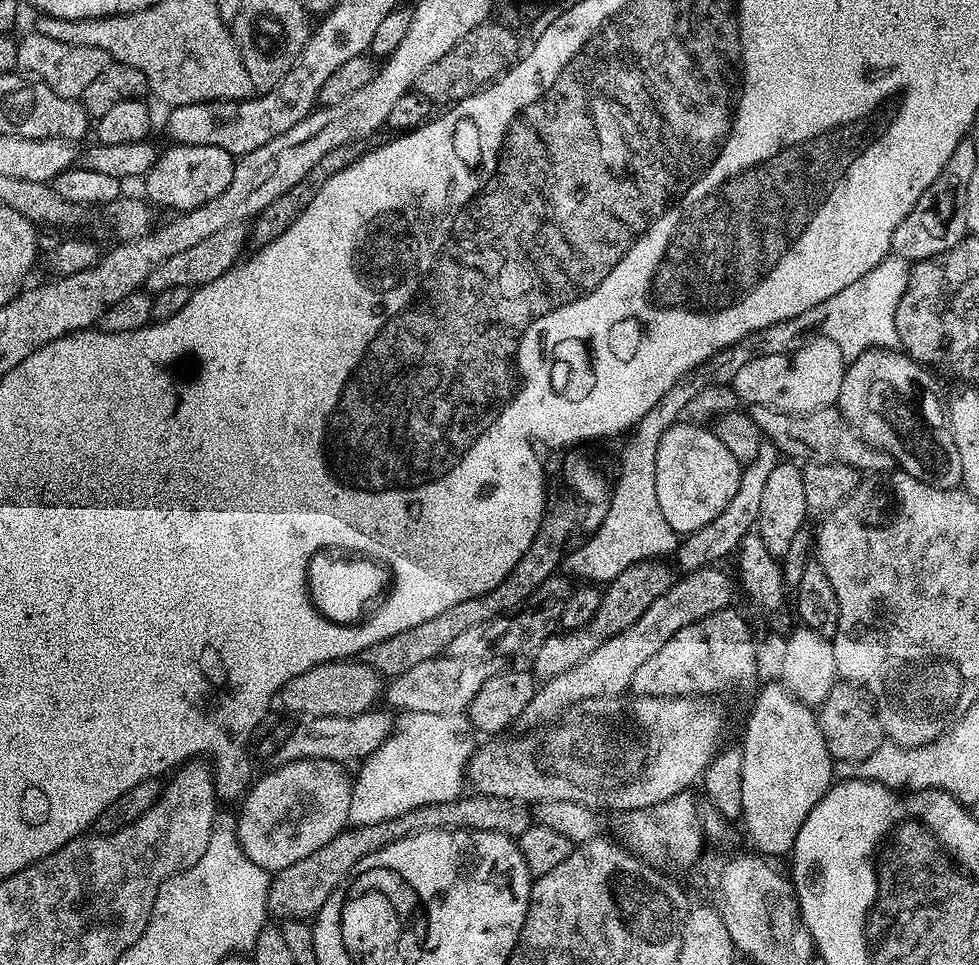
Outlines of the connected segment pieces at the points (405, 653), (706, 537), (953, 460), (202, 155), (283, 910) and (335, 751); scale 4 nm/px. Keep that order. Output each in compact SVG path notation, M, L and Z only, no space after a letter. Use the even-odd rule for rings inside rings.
M556 474L553 480L551 477L544 489L544 517L538 526L538 534L534 534L534 542L530 542L526 554L518 558L518 562L504 573L496 585L489 588L486 594L478 594L474 598L466 598L466 602L458 602L458 606L450 606L450 610L414 626L414 630L402 630L402 634L394 634L394 638L386 638L386 642L370 646L362 653L363 663L379 672L381 677L401 676L421 662L430 662L436 656L445 655L450 642L454 642L454 638L461 636L465 630L483 626L486 622L515 613L521 606L527 605L524 603L555 574L556 567L565 563L570 548L568 539L572 531L575 533L578 528L577 513L578 497L565 484L563 475Z
M763 441L759 448L758 455L741 469L738 490L730 504L726 506L718 518L702 526L701 530L685 535L677 545L674 553L675 563L680 563L681 573L693 572L699 568L706 568L720 562L724 556L729 556L737 551L742 538L749 535L759 521L761 512L763 487L770 478L770 472L780 462L779 449L771 441ZM677 560L677 561L676 561Z
M872 348L868 352L863 352L858 359L851 361L845 367L838 407L841 414L846 418L848 425L863 438L865 445L870 448L877 448L885 457L893 456L900 463L897 464L899 471L910 474L935 488L960 488L962 484L962 458L958 458L958 446L954 446L954 434L952 433L952 427L948 425L945 401L943 399L940 401L940 392L936 389L936 380L928 372L931 371L925 365L919 364L918 361L912 359L903 351L890 348Z
M172 144L165 152L163 149L157 155L154 166L142 178L145 192L143 195L157 209L173 208L171 211L176 214L189 212L210 202L210 198L218 198L218 194L222 194L226 186L230 186L235 169L234 157L218 146Z
M462 794L456 800L430 804L426 808L415 808L400 816L397 820L389 820L378 825L361 824L349 827L336 835L333 840L326 842L322 850L314 850L310 858L302 858L302 862L294 862L294 866L286 866L280 872L275 873L268 882L268 910L277 921L306 920L311 921L320 907L334 894L334 890L348 877L348 871L362 858L374 854L380 848L393 844L395 840L401 840L404 836L412 836L416 832L426 830L438 830L439 828L460 828L464 832L500 832L503 836L519 838L531 824L534 823L534 812L525 801L511 800L510 798L494 798L493 796L481 796L479 794Z
M388 710L380 711L363 712L346 718L314 716L301 719L300 725L297 723L293 727L290 738L286 738L286 742L276 751L275 763L289 764L292 760L333 760L347 765L348 760L362 762L367 756L374 754L374 750L378 750L378 746L382 746L382 742L386 742L386 738L392 733L393 713Z

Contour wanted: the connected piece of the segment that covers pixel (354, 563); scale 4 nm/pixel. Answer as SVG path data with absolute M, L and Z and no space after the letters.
M328 548L314 558L310 582L312 594L307 600L313 611L326 622L346 628L364 628L364 624L372 624L372 620L384 612L382 590L397 585L392 568L382 558L362 552L338 552L338 548Z

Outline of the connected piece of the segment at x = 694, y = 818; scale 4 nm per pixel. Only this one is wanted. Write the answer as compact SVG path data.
M691 791L680 792L656 806L619 813L615 817L615 839L653 866L664 866L667 860L673 860L676 864L690 864L696 859L699 861L706 841L704 827L700 824L698 800L692 795Z

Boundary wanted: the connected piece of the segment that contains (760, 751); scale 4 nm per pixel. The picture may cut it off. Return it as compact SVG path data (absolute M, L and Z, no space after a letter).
M779 682L768 684L756 696L756 701L752 704L752 709L748 712L748 721L744 724L744 741L742 741L744 757L742 758L742 828L746 833L750 844L753 844L757 853L763 854L765 857L773 858L772 856L787 857L792 851L794 842L798 838L798 830L802 830L802 822L806 820L810 814L810 810L814 810L814 806L821 798L823 798L828 789L834 783L834 761L830 750L826 750L826 738L822 738L822 730L817 713L813 711L809 705L804 704L798 698L794 698L794 694L790 694L788 689Z

